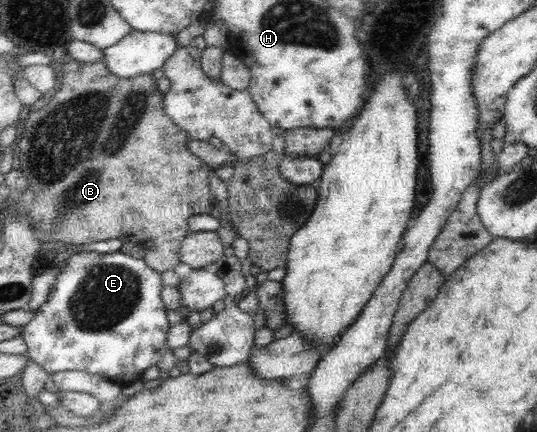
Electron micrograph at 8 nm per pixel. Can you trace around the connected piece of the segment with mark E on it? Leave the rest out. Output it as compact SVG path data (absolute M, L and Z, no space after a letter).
M121 251L109 254L77 252L77 254L73 253L66 261L67 263L61 268L61 273L57 276L55 284L49 290L46 302L38 308L33 320L30 320L29 324L23 327L22 338L29 348L29 360L39 364L49 374L64 370L79 370L102 376L104 379L108 381L112 380L115 384L120 384L121 386L128 385L135 380L141 380L143 371L151 368L151 366L155 366L159 362L159 359L169 351L167 331L171 326L169 325L169 321L167 321L166 311L168 308L163 304L161 298L162 287L164 286L161 273L153 271L148 266L149 261L147 258L137 258Z

